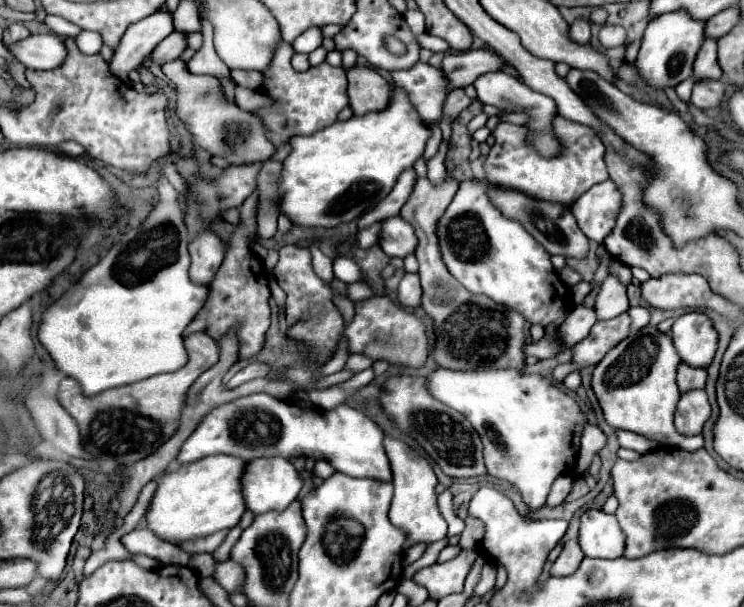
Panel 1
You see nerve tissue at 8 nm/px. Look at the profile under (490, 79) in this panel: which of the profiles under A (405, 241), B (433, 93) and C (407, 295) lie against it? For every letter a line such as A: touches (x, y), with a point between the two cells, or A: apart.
A: apart
B: apart
C: apart

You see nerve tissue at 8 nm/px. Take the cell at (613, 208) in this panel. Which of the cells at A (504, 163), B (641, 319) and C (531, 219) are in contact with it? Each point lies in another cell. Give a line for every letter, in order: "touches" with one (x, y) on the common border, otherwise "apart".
A: touches (587, 190)
B: apart
C: touches (578, 224)

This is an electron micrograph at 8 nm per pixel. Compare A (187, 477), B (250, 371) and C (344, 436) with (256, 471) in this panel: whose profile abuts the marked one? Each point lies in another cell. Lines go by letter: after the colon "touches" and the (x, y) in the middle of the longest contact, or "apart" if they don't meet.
A: touches (240, 487)
B: apart
C: touches (269, 457)

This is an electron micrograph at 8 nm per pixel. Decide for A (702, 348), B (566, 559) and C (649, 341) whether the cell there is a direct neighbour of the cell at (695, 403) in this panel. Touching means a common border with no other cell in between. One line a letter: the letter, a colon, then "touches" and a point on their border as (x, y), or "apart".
A: apart
B: apart
C: touches (674, 426)

